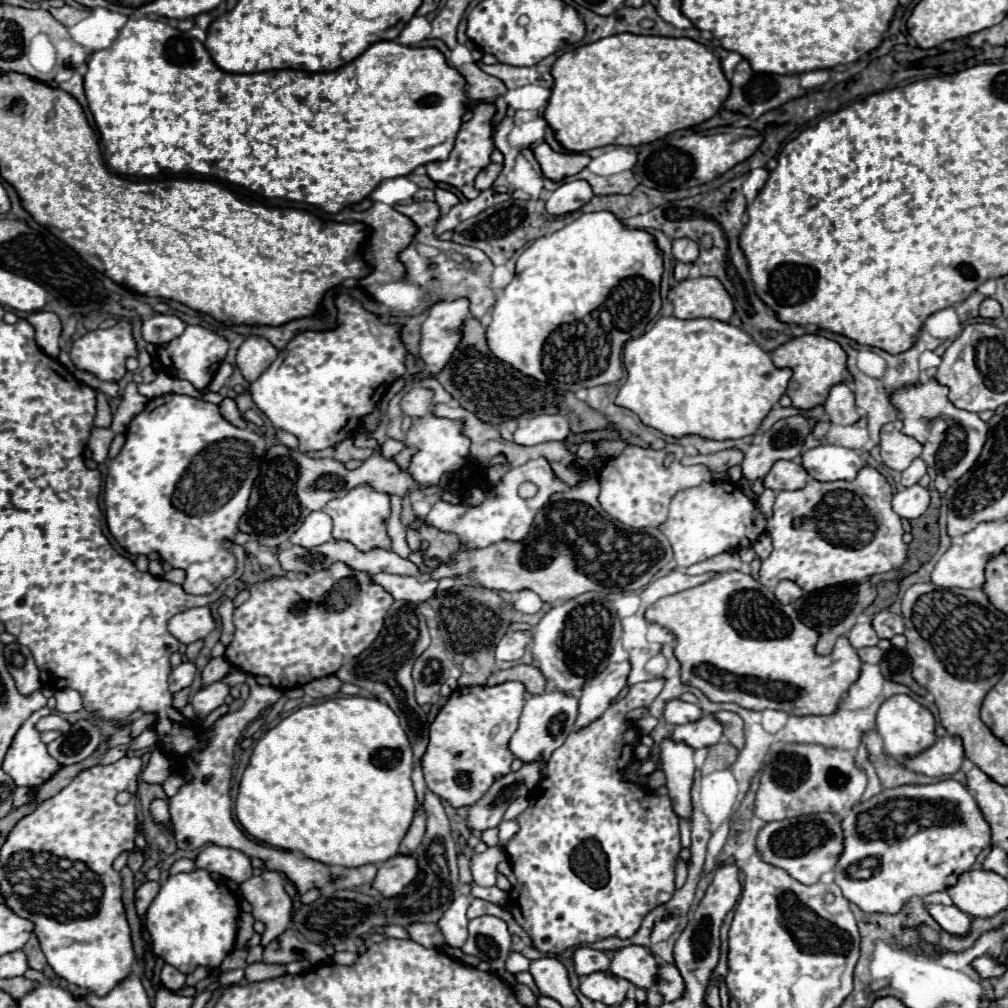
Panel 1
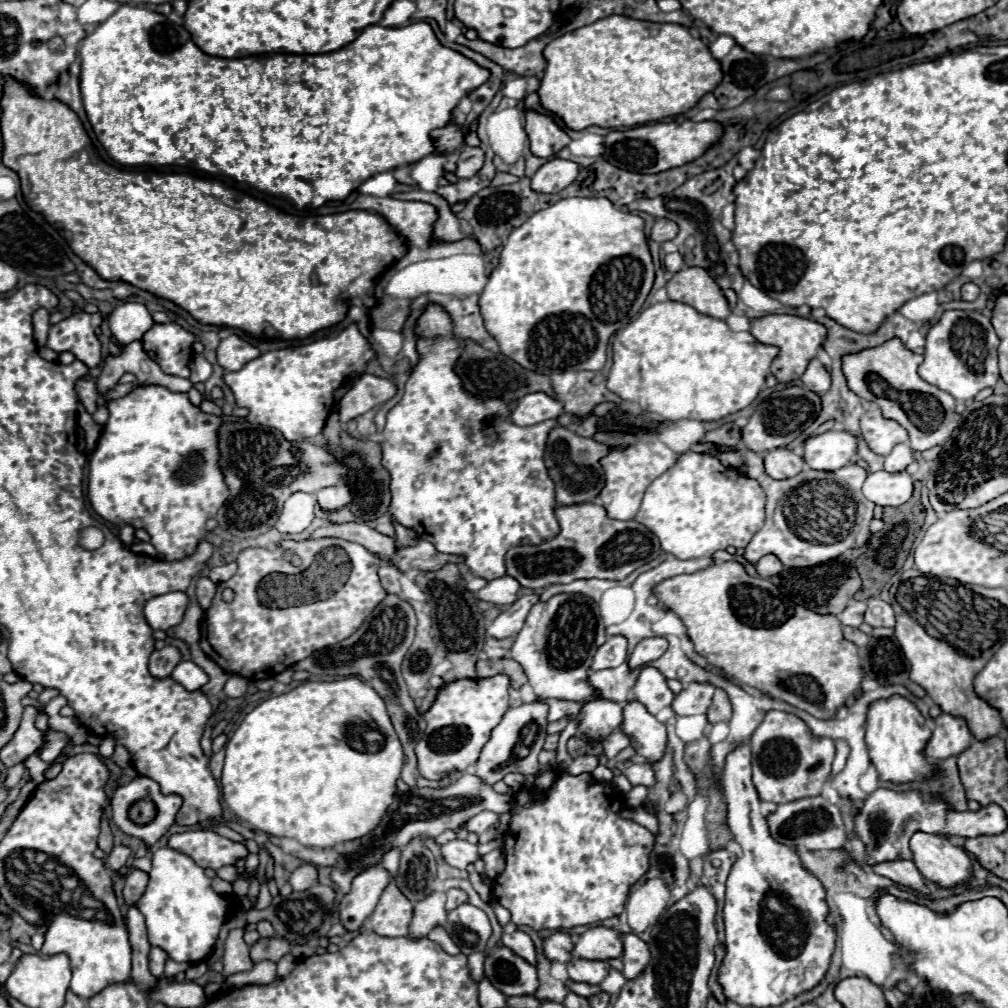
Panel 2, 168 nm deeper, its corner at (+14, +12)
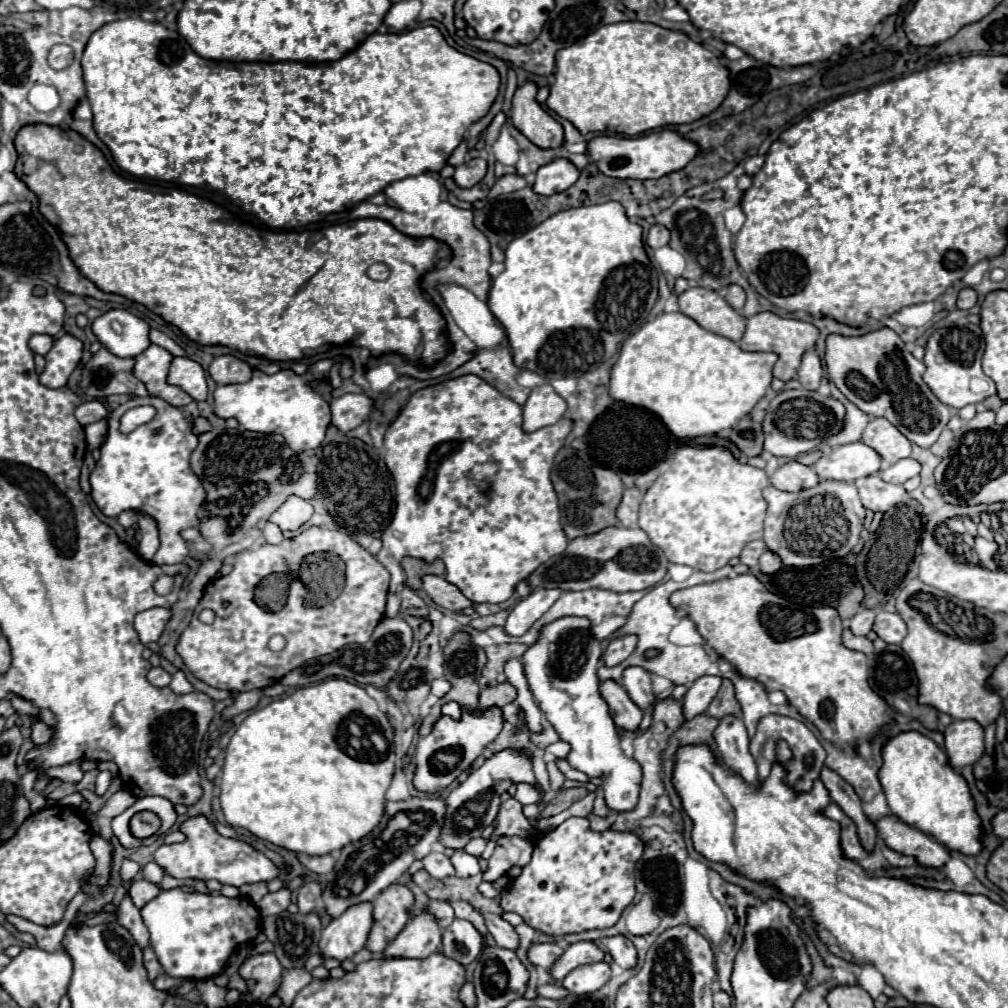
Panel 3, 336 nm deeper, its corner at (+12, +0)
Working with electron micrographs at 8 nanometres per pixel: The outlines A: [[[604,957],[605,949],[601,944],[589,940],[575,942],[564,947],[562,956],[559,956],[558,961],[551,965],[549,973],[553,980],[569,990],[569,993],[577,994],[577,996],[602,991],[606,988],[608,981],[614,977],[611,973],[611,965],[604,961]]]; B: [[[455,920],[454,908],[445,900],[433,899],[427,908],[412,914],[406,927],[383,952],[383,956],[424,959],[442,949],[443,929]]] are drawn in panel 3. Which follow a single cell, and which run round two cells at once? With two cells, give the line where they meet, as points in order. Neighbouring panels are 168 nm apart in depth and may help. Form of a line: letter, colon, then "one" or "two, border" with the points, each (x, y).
A: two, border (603, 961), (578, 965), (560, 982)
B: two, border (425, 909), (434, 918), (443, 928)

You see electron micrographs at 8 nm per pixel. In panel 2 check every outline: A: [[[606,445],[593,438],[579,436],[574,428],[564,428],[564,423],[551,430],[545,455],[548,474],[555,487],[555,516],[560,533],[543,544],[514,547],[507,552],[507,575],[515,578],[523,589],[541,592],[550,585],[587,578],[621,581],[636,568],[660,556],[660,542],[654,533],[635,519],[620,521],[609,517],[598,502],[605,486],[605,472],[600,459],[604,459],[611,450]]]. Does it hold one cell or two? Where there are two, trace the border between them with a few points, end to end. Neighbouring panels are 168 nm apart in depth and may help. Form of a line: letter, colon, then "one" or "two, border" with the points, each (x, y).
A: two, border (597, 501), (576, 503), (570, 506), (557, 505)

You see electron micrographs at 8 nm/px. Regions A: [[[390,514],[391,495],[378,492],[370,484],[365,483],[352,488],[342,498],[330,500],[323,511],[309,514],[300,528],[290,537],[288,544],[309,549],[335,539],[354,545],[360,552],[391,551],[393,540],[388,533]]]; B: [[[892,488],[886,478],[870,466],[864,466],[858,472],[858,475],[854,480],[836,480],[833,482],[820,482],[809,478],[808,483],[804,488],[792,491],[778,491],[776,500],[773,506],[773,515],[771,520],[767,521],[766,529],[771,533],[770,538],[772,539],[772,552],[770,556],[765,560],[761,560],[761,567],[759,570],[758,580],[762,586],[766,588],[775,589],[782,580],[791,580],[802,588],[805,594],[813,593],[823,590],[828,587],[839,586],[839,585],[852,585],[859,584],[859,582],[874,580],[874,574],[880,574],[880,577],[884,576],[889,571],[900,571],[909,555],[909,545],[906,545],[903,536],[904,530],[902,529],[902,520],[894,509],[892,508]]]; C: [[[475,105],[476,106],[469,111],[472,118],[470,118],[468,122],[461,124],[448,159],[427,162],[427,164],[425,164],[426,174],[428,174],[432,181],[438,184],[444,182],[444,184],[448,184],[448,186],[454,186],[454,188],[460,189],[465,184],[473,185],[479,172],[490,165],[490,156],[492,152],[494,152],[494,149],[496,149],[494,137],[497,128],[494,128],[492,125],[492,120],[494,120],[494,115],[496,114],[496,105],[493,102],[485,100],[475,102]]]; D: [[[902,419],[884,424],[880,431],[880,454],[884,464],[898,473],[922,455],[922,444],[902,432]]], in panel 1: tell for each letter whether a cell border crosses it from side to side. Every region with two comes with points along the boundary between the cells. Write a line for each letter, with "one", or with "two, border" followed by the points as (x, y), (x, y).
A: two, border (323, 510), (332, 522), (331, 533), (333, 538)
B: one
C: one
D: one

